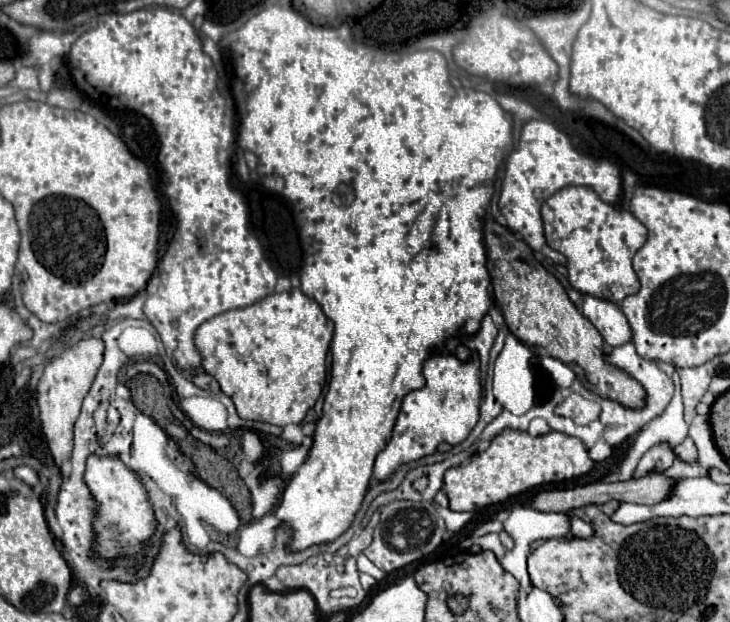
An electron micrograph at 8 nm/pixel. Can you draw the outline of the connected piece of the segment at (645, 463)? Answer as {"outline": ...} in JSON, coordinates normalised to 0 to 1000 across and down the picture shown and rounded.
{"outline":[[[907,711],[907,714],[899,714],[896,720],[890,720],[879,740],[874,743],[871,756],[868,756],[868,768],[879,768],[890,759],[910,759],[921,749],[926,730],[921,723],[921,717],[915,711]]]}

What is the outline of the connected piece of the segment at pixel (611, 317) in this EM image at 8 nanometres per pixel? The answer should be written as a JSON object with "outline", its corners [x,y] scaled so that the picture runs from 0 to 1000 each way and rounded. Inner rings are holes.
{"outline":[[[800,476],[797,505],[819,527],[830,553],[852,556],[866,547],[863,521],[841,486],[833,486],[816,476]]]}

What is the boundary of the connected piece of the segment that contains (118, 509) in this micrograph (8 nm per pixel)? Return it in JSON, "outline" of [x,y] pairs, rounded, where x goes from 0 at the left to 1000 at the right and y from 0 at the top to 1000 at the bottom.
{"outline":[[[123,733],[118,743],[115,775],[134,810],[132,833],[126,839],[126,852],[129,852],[126,897],[140,897],[140,900],[181,897],[184,916],[192,916],[200,907],[197,884],[205,875],[205,865],[214,855],[214,842],[216,842],[197,778],[178,752],[170,749],[170,743],[162,733],[142,733],[142,736]]]}

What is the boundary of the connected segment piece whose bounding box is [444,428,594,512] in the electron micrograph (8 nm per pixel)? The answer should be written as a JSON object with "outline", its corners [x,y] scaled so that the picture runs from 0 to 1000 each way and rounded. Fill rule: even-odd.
{"outline":[[[688,691],[671,717],[649,736],[649,743],[616,752],[608,762],[608,788],[616,807],[616,820],[641,823],[660,820],[685,807],[693,807],[701,797],[718,794],[734,781],[770,775],[805,762],[814,752],[814,743],[805,733],[797,707],[775,701],[770,695],[751,695],[748,701],[726,701],[715,691]]]}

